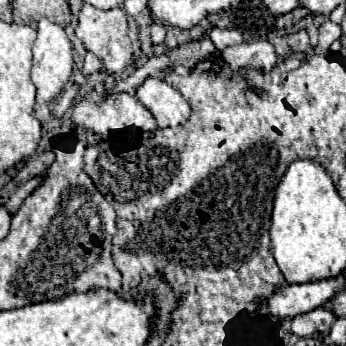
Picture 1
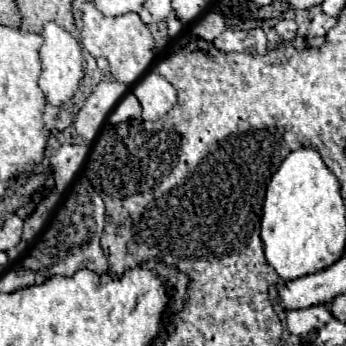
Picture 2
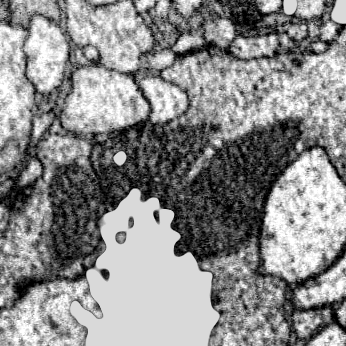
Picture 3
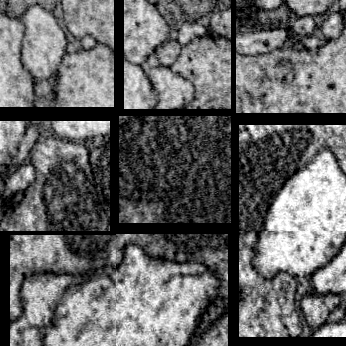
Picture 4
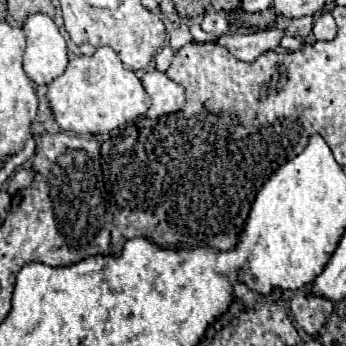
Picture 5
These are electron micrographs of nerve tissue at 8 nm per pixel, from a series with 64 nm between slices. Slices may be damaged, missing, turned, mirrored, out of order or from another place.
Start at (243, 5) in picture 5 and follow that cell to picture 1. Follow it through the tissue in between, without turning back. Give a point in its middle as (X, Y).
(281, 0)

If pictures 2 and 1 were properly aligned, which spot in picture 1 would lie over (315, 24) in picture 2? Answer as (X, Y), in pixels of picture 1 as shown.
(324, 31)

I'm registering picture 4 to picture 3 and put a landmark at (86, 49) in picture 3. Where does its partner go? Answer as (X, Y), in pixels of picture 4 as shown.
(84, 40)

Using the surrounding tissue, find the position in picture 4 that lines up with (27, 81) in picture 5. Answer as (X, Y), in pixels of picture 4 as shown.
(25, 72)

